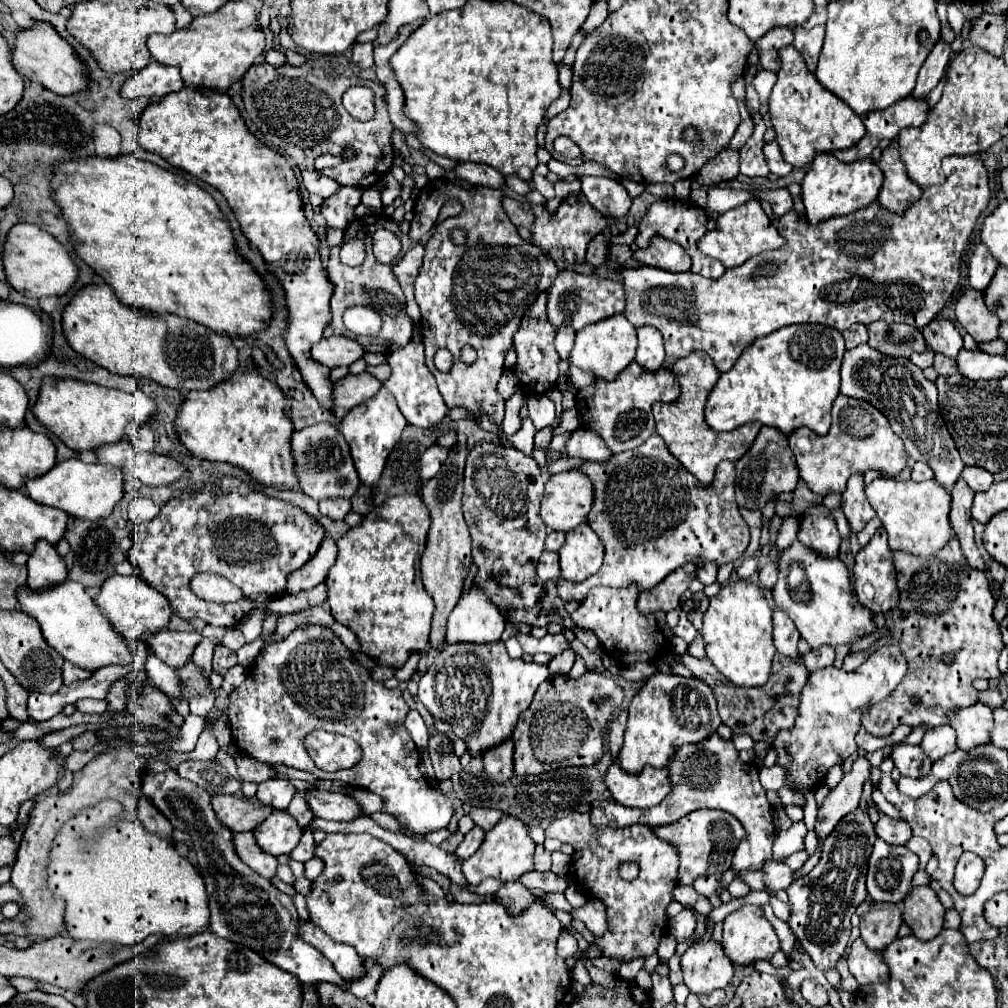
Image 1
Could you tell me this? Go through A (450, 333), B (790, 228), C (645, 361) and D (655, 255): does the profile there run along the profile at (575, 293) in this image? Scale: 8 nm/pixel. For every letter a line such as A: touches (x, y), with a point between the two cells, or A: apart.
A: touches (552, 281)
B: touches (624, 296)
C: apart
D: apart

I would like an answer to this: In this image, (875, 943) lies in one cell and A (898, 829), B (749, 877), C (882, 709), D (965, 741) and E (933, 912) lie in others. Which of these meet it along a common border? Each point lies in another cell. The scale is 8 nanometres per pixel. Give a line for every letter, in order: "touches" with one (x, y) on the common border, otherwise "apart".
A: apart
B: apart
C: apart
D: apart
E: touches (901, 912)

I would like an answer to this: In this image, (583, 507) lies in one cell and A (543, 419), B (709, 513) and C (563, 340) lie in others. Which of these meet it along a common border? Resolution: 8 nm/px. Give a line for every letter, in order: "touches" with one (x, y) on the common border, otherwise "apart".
A: apart
B: touches (592, 490)
C: apart

